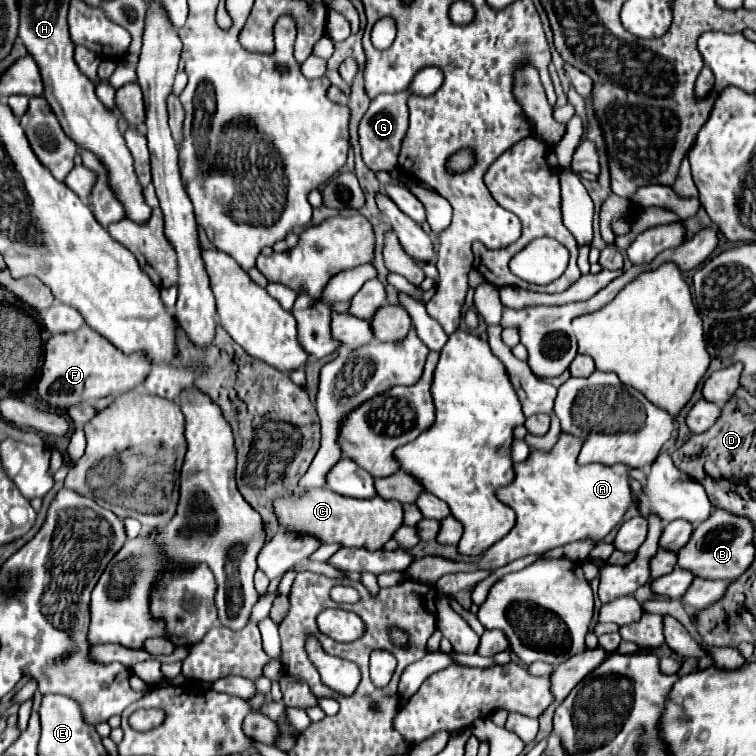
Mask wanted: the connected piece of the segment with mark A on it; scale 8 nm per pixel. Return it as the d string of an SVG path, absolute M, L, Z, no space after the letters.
M562 433L558 443L550 453L542 453L532 449L528 461L516 463L516 477L508 487L498 491L500 501L510 505L516 511L514 529L494 543L480 561L464 563L452 561L440 555L424 555L414 559L404 569L404 577L434 585L442 575L460 573L460 571L476 571L476 569L498 569L520 557L532 553L544 553L554 547L568 545L572 541L580 541L590 537L592 541L604 539L624 517L628 507L632 505L632 489L628 485L628 467L626 465L580 465L580 439Z

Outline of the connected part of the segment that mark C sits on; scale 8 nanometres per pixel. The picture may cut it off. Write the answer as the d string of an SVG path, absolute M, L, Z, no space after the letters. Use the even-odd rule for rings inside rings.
M310 489L300 495L280 497L274 501L274 511L280 525L292 531L310 533L322 543L342 543L344 547L364 547L368 551L382 549L404 521L404 509L396 501L386 501L378 495L372 499L352 499L330 489Z

